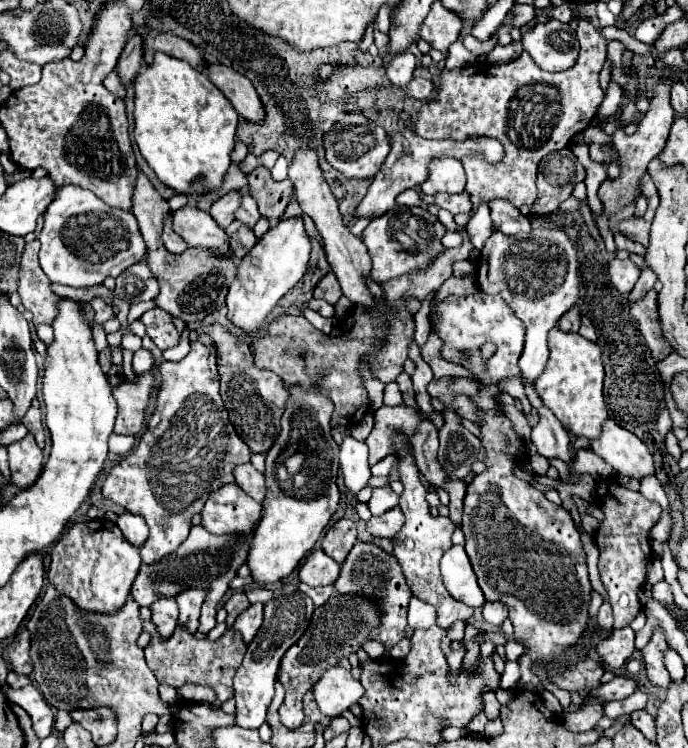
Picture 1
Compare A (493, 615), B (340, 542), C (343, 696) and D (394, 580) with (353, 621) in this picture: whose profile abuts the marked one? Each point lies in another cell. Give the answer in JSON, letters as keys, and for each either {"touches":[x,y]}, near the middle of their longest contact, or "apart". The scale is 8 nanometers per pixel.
{"A":"apart","B":"apart","C":{"touches":[323,673]},"D":{"touches":[368,599]}}

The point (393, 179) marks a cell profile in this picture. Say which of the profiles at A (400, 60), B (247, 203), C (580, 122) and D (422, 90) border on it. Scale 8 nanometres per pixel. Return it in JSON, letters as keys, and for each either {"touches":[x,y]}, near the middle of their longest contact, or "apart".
{"A":"apart","B":"apart","C":{"touches":[466,140]},"D":"apart"}

